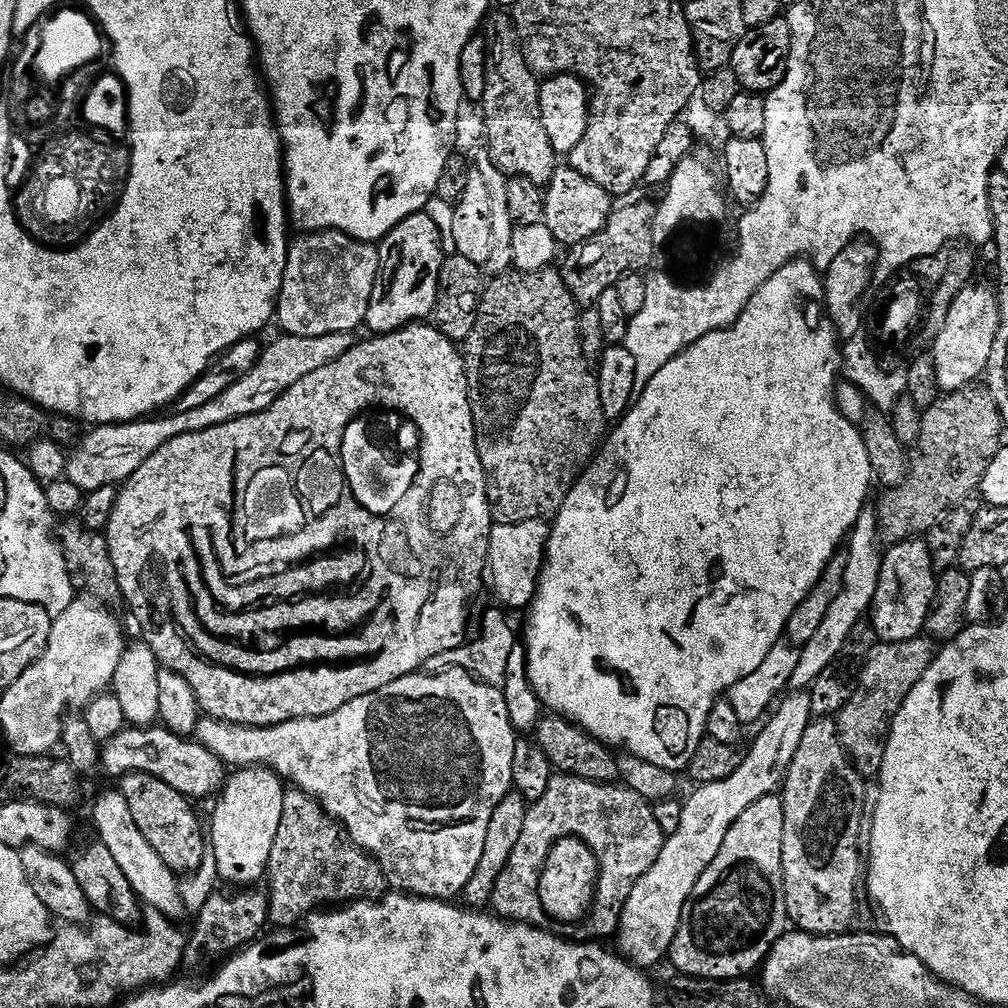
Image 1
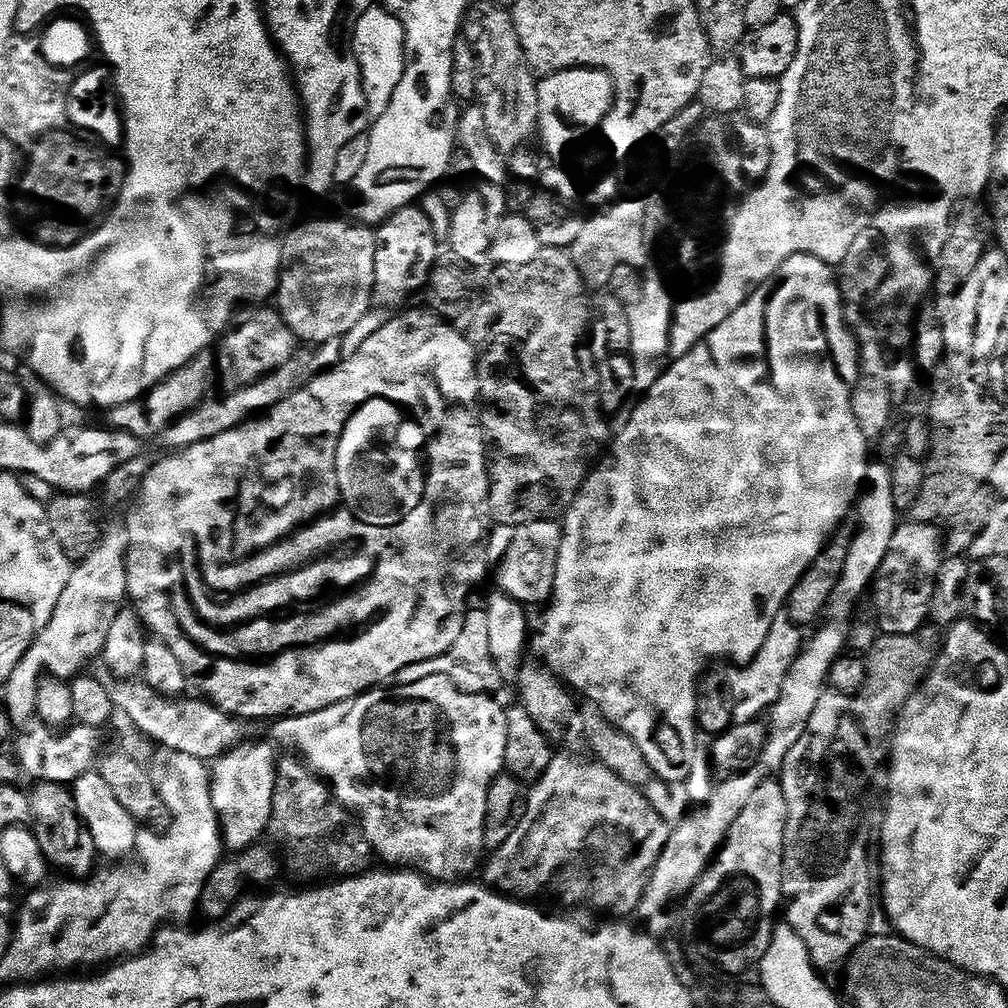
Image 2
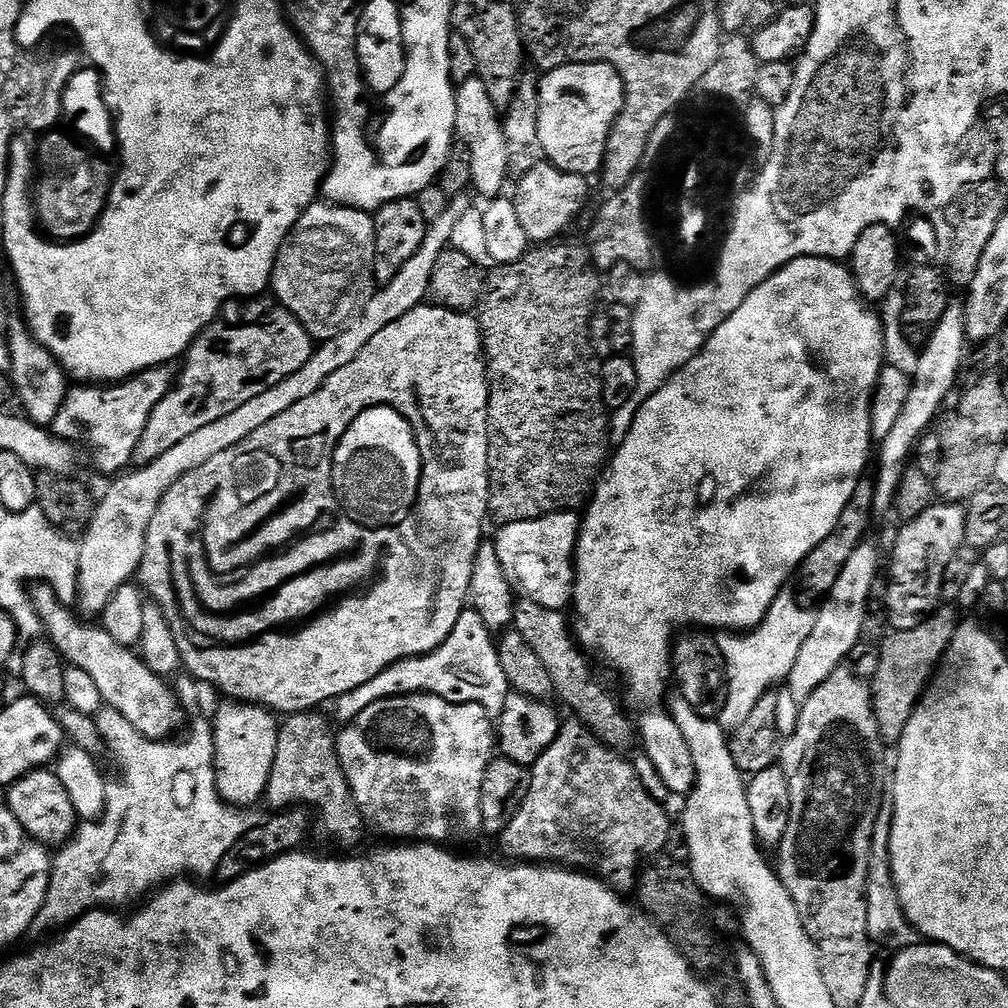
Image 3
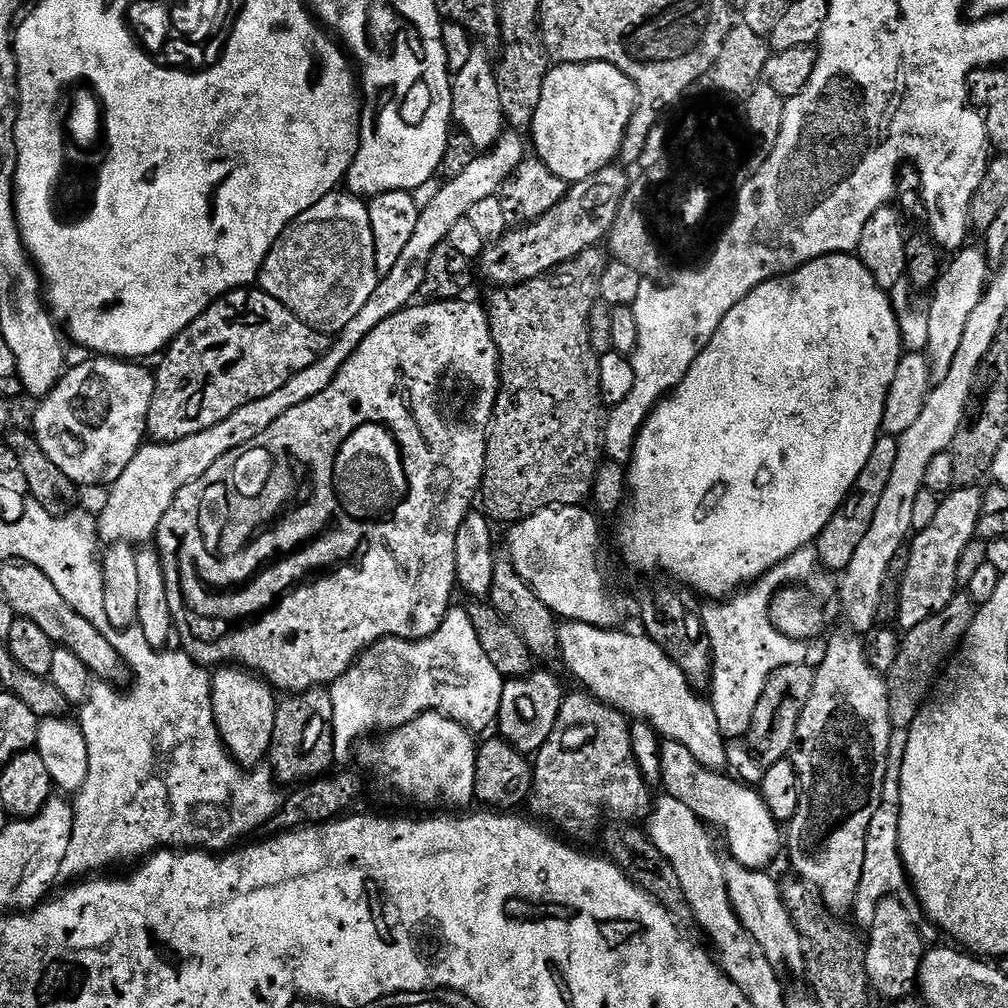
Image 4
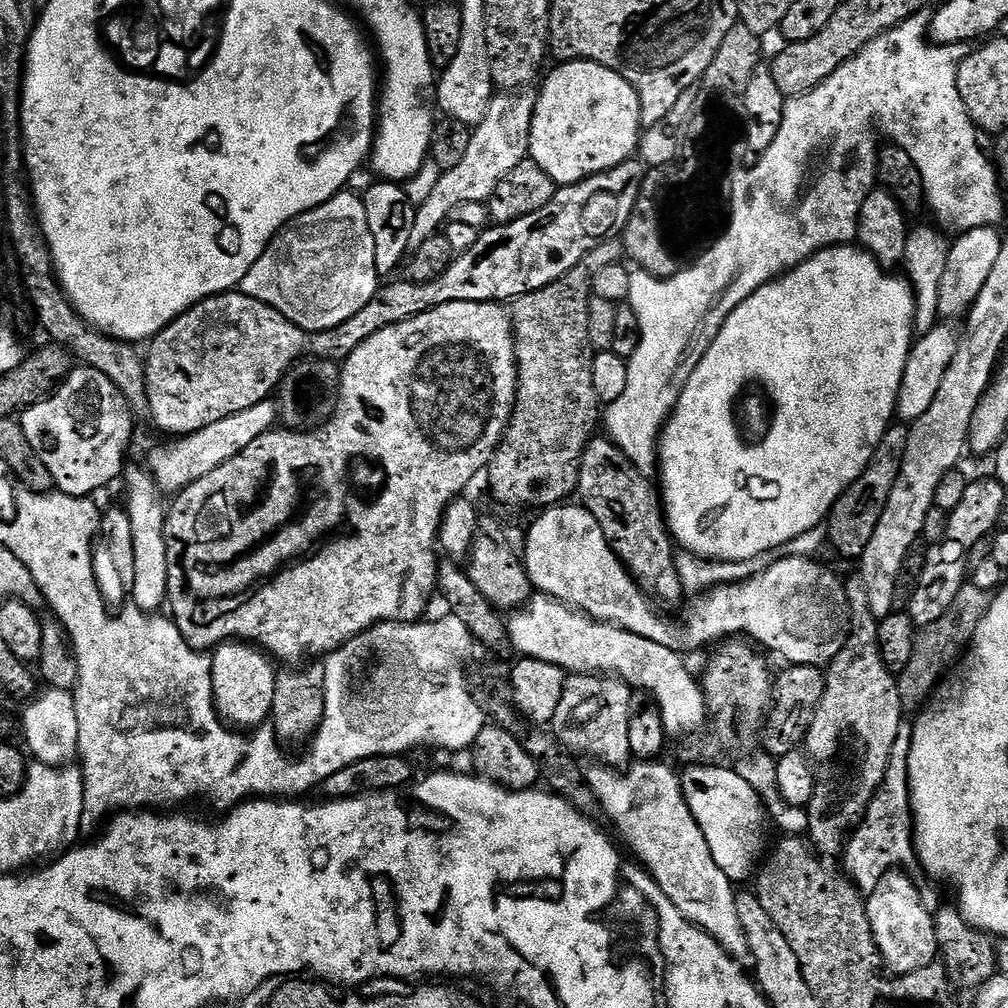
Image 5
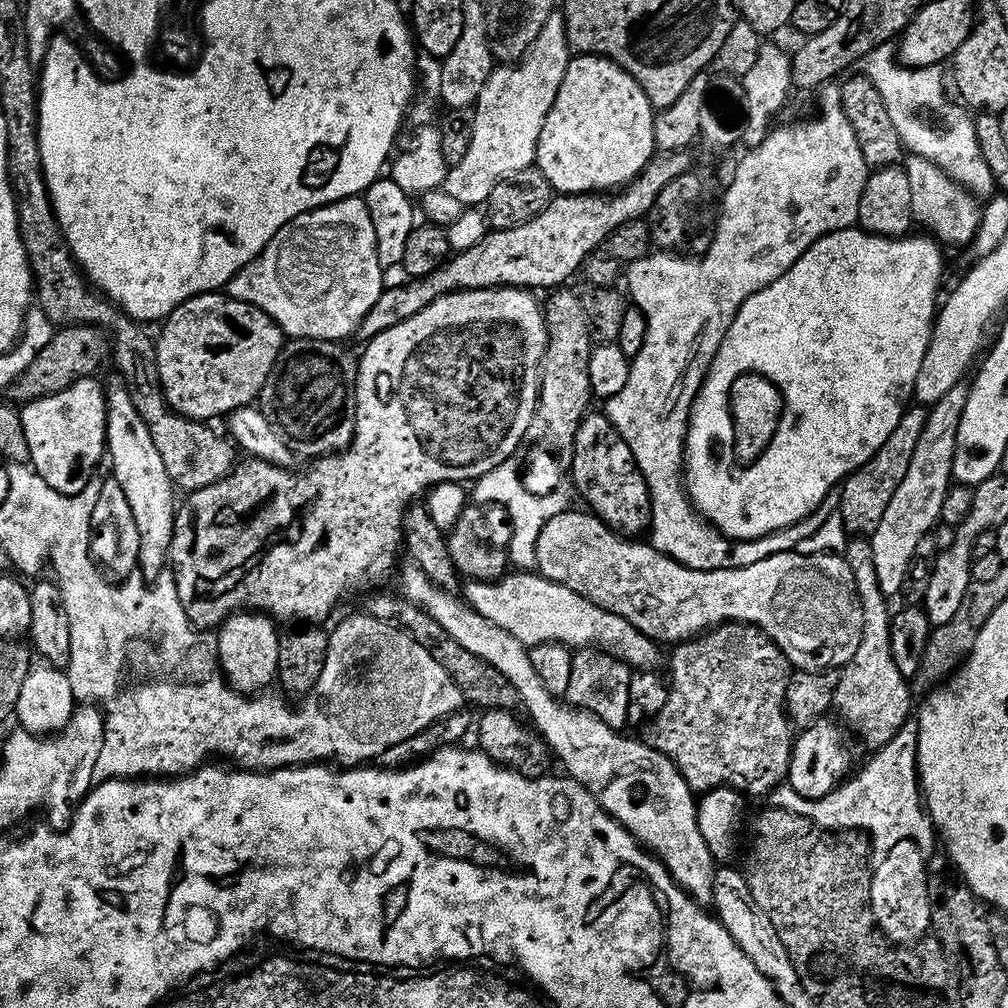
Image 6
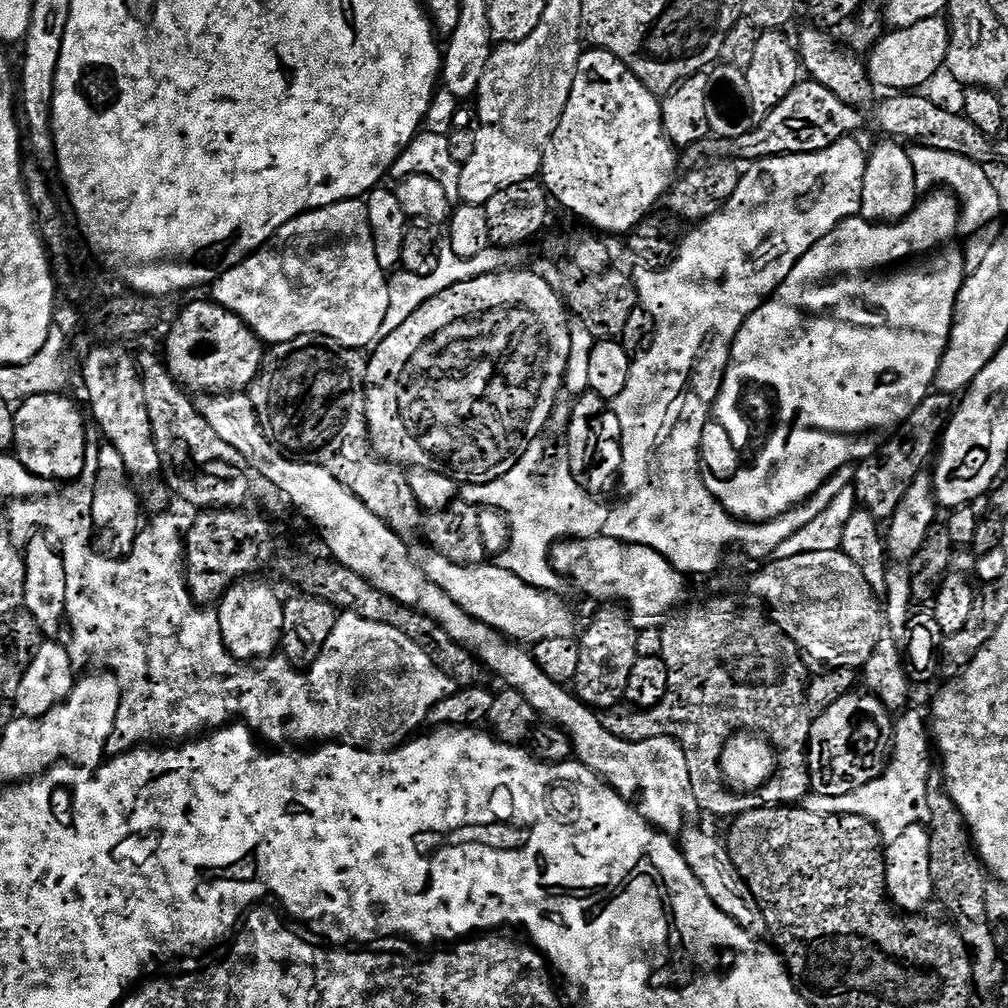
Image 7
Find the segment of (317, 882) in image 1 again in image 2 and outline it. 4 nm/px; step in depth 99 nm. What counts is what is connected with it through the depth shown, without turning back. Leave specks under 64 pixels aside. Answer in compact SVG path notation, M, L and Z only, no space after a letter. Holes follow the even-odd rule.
M284 755L276 762L270 836L282 849L282 864L287 875L289 872L300 880L308 880L304 882L363 876L373 867L374 853L359 820L336 799L332 789L299 755Z

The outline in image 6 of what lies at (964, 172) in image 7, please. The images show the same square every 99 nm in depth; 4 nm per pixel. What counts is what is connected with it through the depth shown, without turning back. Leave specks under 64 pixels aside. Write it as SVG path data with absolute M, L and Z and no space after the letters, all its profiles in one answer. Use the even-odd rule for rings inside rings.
M909 155L904 162L904 169L910 183L911 214L913 221L930 233L945 247L968 247L975 241L981 224L983 212L977 197L965 191L959 184L945 174L943 169L921 156Z

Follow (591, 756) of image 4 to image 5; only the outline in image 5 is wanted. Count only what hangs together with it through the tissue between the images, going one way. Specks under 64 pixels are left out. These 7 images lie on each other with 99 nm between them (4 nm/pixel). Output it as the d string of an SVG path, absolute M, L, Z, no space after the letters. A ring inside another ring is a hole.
M572 674L565 679L562 690L562 702L558 702L558 710L550 725L553 736L562 747L581 757L593 756L592 760L613 769L623 769L633 759L630 748L630 702L634 695L631 688L620 677L611 674Z

